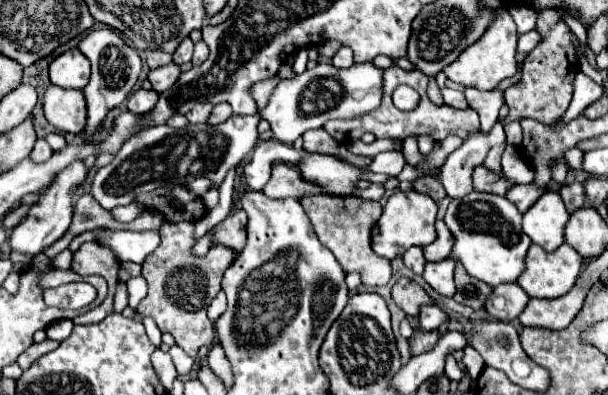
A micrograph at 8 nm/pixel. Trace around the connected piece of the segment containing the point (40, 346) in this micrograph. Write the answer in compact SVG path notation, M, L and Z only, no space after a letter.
M46 339L46 341L42 341L42 343L34 343L34 345L30 345L30 347L18 357L16 363L18 363L22 369L28 369L38 357L42 357L42 355L48 353L48 351L54 351L58 345L60 345L60 343L58 343L58 341L52 341L52 339Z

